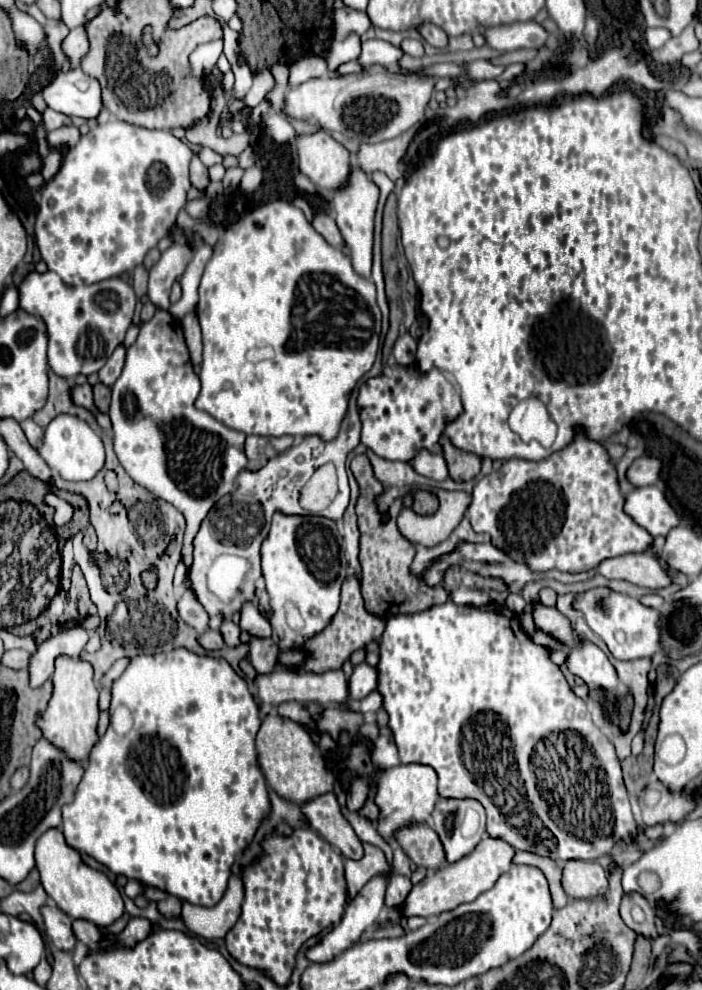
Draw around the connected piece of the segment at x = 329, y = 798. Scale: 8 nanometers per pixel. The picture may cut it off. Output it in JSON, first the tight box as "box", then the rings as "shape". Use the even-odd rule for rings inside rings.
{"box":[303,793,363,859],"shape":[[[325,793],[325,795],[305,803],[303,813],[307,815],[313,829],[325,841],[329,841],[333,847],[337,847],[345,857],[361,859],[361,855],[363,855],[361,841],[355,835],[349,821],[343,817],[333,793]]]}

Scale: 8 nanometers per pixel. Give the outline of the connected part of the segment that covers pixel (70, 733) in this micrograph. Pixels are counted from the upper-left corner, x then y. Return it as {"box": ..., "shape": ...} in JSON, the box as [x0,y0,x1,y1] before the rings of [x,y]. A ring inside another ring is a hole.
{"box":[37,657,99,761],"shape":[[[59,657],[55,663],[55,675],[53,675],[53,697],[47,705],[47,709],[39,715],[37,725],[43,731],[43,737],[53,743],[57,749],[65,751],[69,759],[73,761],[87,761],[89,751],[95,747],[99,735],[97,735],[97,721],[99,721],[99,691],[93,683],[93,667],[81,659],[69,659]]]}

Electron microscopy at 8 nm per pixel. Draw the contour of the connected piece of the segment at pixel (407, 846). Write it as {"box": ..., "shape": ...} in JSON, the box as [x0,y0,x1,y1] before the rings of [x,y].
{"box":[395,823,445,869],"shape":[[[415,823],[405,827],[395,835],[395,839],[417,867],[437,869],[445,863],[445,849],[441,847],[439,835],[427,825]]]}

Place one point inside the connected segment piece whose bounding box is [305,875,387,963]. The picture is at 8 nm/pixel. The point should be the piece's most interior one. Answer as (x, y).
(361, 913)

